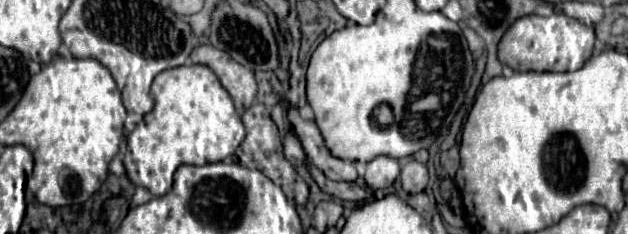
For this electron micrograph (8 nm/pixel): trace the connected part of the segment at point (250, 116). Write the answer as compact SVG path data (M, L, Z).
M254 103L252 107L248 107L242 115L242 123L246 127L246 139L240 145L240 165L248 167L248 169L258 169L262 171L268 179L272 179L276 185L282 187L282 191L286 193L286 197L296 203L296 205L304 205L308 201L308 185L302 181L302 177L294 171L294 167L290 165L290 161L286 161L284 157L284 149L282 149L282 139L278 135L278 129L274 125L274 121L270 119L270 111L262 105L262 103Z

